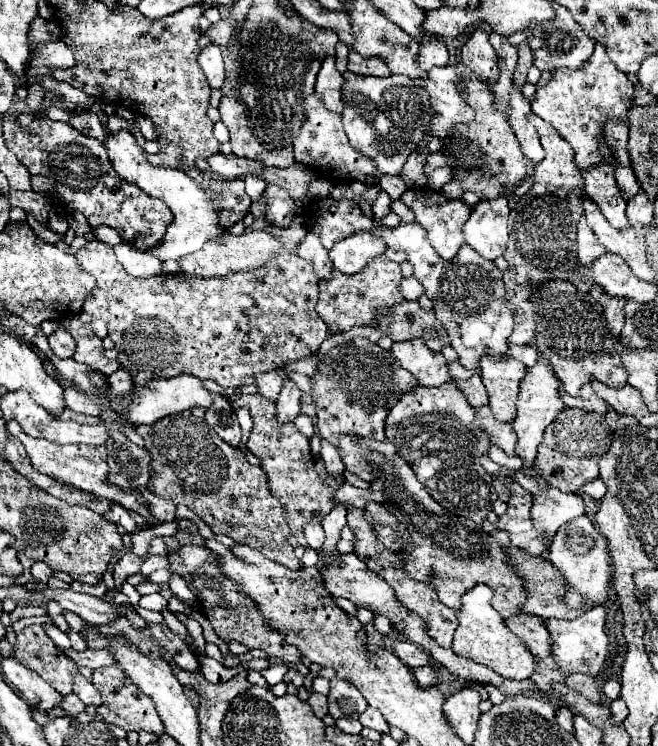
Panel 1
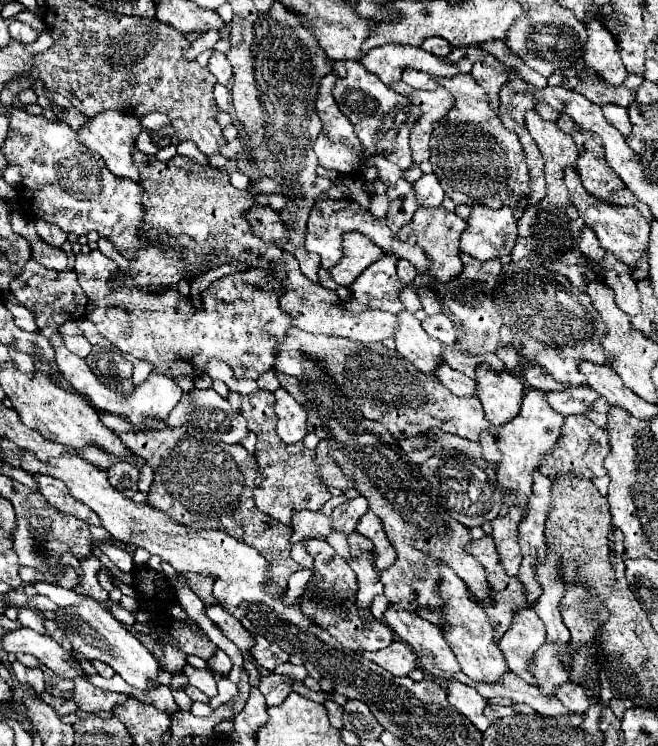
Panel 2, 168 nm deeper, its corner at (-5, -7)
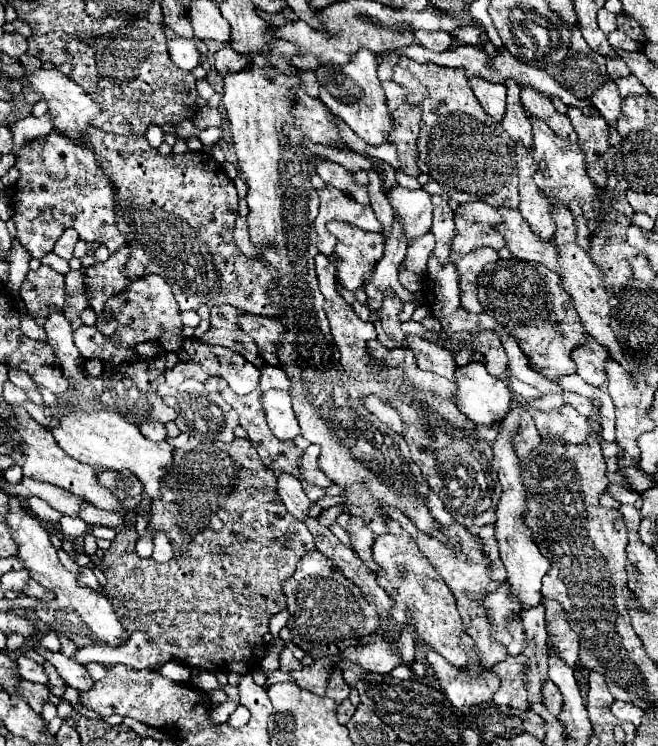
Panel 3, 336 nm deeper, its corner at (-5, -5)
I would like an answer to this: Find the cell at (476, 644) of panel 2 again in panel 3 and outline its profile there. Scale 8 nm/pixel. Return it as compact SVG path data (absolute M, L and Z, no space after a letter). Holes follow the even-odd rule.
M389 519L387 523L389 523L389 531L373 539L371 551L375 563L381 567L377 571L377 581L387 591L387 595L395 601L395 607L389 615L395 617L395 623L399 627L403 623L411 625L413 631L419 635L419 639L431 645L437 653L441 653L451 665L465 667L467 651L459 647L463 621L459 617L451 589L445 585L441 575L431 567L429 559L419 551L417 543L403 529L399 529L395 521Z

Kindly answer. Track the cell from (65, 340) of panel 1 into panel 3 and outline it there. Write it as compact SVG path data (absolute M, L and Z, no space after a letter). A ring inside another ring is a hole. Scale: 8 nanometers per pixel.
M147 275L147 277L137 279L135 283L131 283L131 287L127 287L127 291L109 297L105 305L109 309L107 319L116 318L118 321L117 329L113 337L109 339L113 343L107 341L107 337L97 329L97 325L81 325L75 331L75 345L85 359L101 359L113 365L121 365L123 361L129 361L137 355L135 345L147 343L147 341L161 341L165 333L181 335L183 331L183 321L179 317L179 305L175 303L171 287L159 275Z

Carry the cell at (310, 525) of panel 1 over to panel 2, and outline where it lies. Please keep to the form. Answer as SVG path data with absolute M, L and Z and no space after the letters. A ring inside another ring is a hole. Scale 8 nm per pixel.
M299 511L293 515L293 533L303 539L303 537L315 537L321 541L327 541L327 535L333 529L331 517L323 515L321 511Z

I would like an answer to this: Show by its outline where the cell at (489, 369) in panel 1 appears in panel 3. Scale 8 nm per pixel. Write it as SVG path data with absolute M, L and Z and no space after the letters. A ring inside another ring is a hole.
M467 363L463 367L457 367L455 385L457 385L457 391L453 395L453 401L457 409L473 423L489 425L493 421L501 421L507 415L509 403L511 403L511 391L505 381L489 375L483 363Z

